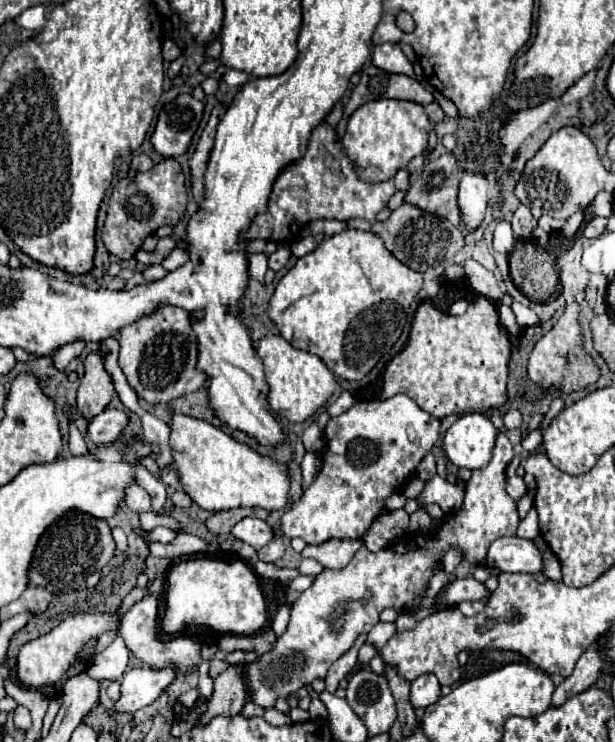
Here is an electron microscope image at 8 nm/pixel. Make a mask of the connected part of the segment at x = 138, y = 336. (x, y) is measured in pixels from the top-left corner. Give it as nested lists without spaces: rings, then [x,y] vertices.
[[[160,305],[154,309],[154,313],[150,315],[142,315],[138,321],[126,325],[120,331],[120,367],[128,379],[128,383],[132,385],[132,389],[138,393],[138,397],[142,397],[148,403],[168,403],[172,399],[182,397],[184,393],[192,393],[198,391],[200,387],[206,385],[208,375],[204,371],[198,369],[198,337],[192,329],[192,321],[200,321],[204,319],[204,311],[184,311],[180,307],[174,305]]]

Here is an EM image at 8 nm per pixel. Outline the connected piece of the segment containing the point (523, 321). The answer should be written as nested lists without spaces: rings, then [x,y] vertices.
[[[514,299],[512,301],[511,309],[516,316],[516,322],[522,329],[534,327],[534,325],[540,323],[540,317],[538,317],[530,307],[524,307],[524,305],[520,305],[520,303]]]

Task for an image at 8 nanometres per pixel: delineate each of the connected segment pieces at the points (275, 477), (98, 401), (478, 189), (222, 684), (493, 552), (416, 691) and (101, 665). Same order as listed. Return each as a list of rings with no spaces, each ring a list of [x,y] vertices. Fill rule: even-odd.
[[[174,415],[170,427],[170,447],[180,483],[202,509],[228,511],[236,507],[262,507],[278,511],[286,507],[290,493],[286,463],[276,463],[272,457],[260,455],[246,443],[240,443],[232,435],[224,433],[220,427],[196,417]]]
[[[98,349],[84,359],[84,377],[78,387],[78,411],[84,419],[92,419],[104,411],[116,393],[112,377],[104,367],[106,355],[108,353]]]
[[[480,171],[462,173],[458,205],[462,211],[462,219],[470,229],[476,229],[484,219],[484,211],[488,205],[488,189],[490,189],[488,175]]]
[[[230,665],[224,673],[220,673],[214,679],[214,693],[206,703],[208,709],[204,711],[200,723],[208,723],[216,715],[238,715],[248,701],[248,689],[244,681],[244,673],[236,665]]]
[[[500,537],[488,547],[486,565],[506,573],[538,573],[542,557],[530,539]]]
[[[420,675],[416,681],[412,681],[410,691],[410,703],[414,709],[424,709],[440,699],[440,683],[434,675]]]
[[[114,639],[100,655],[96,655],[88,667],[94,679],[120,679],[128,665],[128,649],[122,639]]]

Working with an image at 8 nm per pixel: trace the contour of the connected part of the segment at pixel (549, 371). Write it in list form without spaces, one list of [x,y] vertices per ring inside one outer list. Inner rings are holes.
[[[568,305],[564,315],[554,323],[554,327],[536,343],[534,351],[530,353],[528,361],[528,373],[534,383],[540,387],[550,387],[556,385],[562,389],[562,393],[570,393],[582,387],[588,387],[596,383],[598,379],[598,367],[592,363],[592,359],[582,351],[580,347],[580,327],[578,327],[578,305]]]

